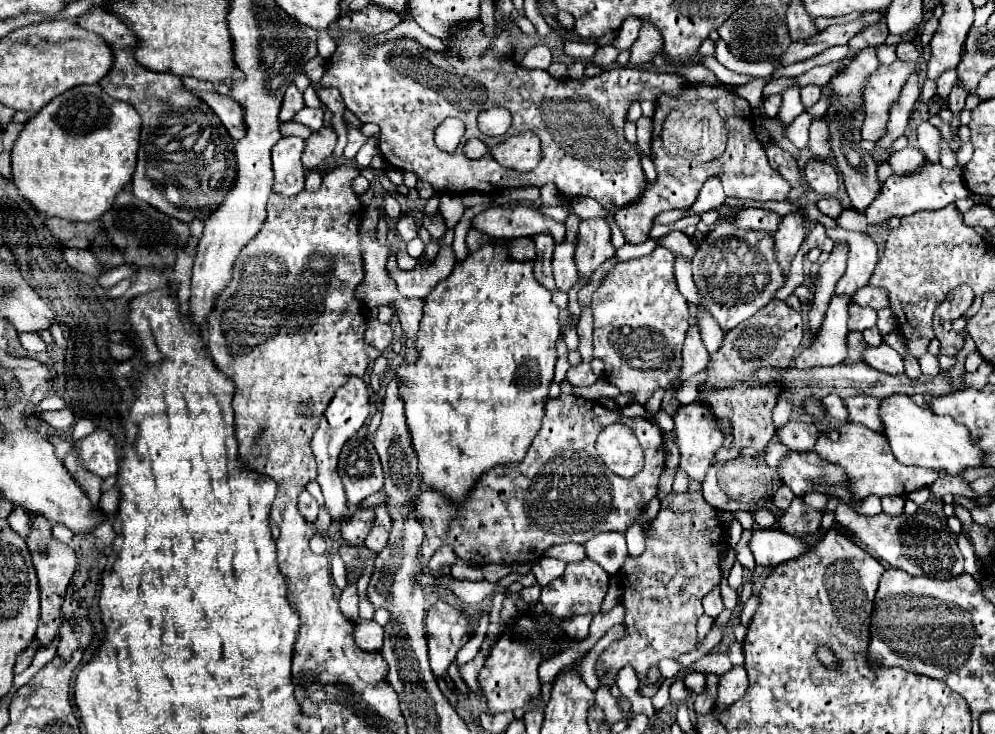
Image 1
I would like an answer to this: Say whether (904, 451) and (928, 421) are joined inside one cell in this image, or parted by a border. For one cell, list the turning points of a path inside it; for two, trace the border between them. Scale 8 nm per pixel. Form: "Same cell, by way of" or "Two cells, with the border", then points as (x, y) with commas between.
Same cell, by way of (918, 437)

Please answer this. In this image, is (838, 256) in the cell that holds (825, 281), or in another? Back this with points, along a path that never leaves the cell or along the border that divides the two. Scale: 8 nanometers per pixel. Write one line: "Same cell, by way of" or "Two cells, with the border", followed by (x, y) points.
Same cell, by way of (834, 269)

